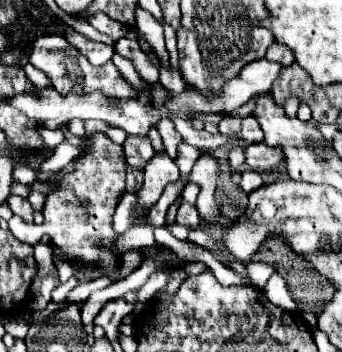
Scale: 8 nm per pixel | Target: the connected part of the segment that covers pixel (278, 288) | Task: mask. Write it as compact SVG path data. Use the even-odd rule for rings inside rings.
M273 273L273 275L269 277L269 283L267 283L267 287L265 287L265 295L267 295L267 299L269 299L271 303L275 303L277 307L287 309L287 311L291 311L291 313L297 311L297 303L291 299L291 293L289 293L289 289L287 289L287 285L285 285L285 281L283 281L283 277L281 277L279 273Z

